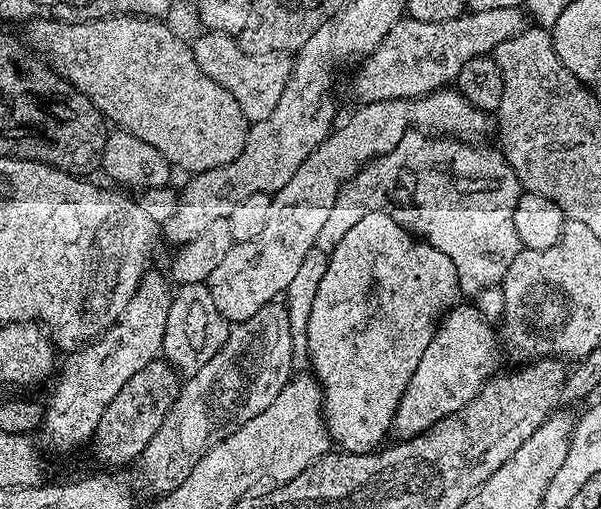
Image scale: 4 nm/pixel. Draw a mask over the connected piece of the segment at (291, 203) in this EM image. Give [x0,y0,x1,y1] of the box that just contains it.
[207,88,491,324]

